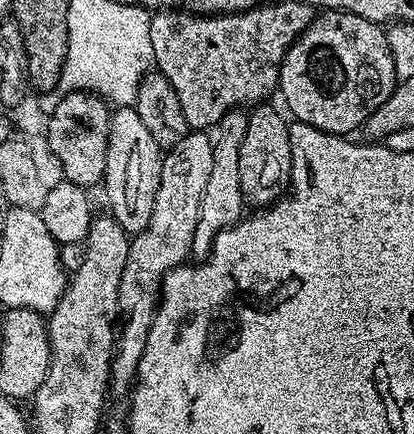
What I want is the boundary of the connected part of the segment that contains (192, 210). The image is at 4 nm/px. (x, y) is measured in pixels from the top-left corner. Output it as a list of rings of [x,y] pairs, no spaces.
[[[161,172],[153,216],[149,218],[149,224],[131,238],[129,260],[125,260],[125,268],[121,272],[119,305],[125,311],[125,317],[117,334],[117,349],[111,363],[112,383],[134,383],[149,330],[155,319],[161,280],[170,270],[184,265],[191,258],[193,232],[197,232],[197,220],[201,216],[201,196],[205,192],[207,181],[209,172]]]

